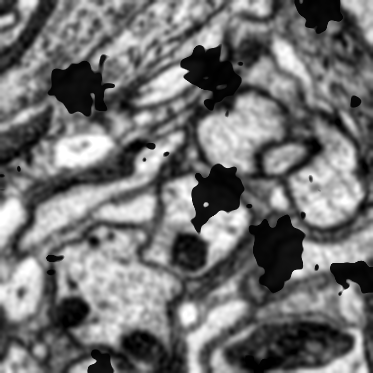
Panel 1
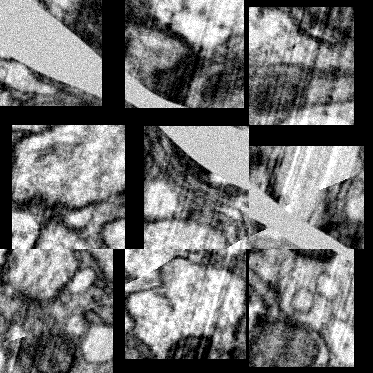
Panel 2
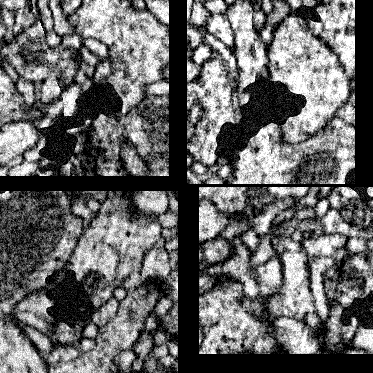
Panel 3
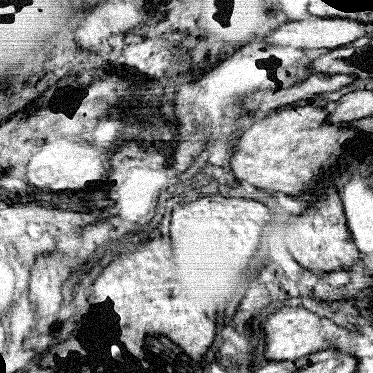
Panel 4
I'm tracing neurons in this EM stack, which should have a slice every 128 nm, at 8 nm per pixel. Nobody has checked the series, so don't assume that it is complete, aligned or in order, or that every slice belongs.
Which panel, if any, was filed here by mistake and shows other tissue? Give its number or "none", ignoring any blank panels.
3

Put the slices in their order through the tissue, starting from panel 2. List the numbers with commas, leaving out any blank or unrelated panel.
2, 4, 1

